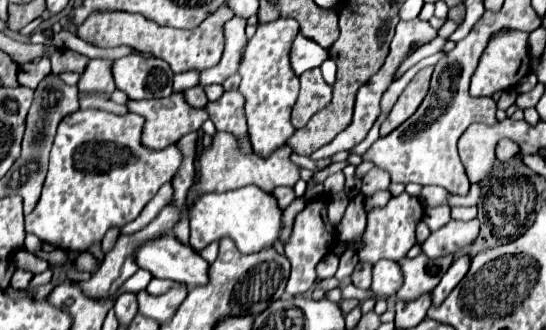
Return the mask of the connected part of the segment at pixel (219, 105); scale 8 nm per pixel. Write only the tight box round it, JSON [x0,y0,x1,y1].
[206,91,252,151]

